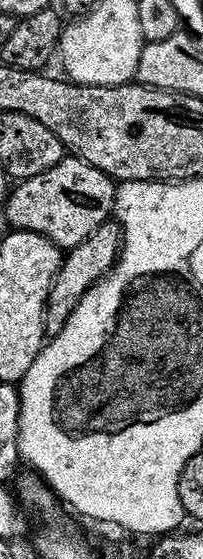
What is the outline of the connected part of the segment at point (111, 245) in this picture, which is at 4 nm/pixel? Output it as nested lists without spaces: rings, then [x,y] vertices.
[[[111,218],[100,222],[84,242],[80,242],[76,247],[69,249],[62,257],[62,265],[48,290],[48,302],[46,303],[46,313],[44,314],[44,326],[47,337],[60,334],[64,330],[64,322],[76,310],[80,298],[93,284],[104,279],[118,263],[118,254],[122,251],[122,228],[118,225],[117,219]]]

